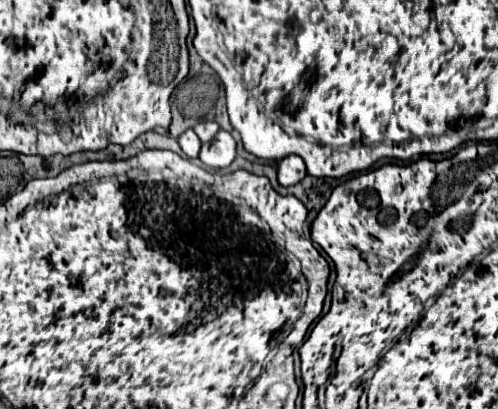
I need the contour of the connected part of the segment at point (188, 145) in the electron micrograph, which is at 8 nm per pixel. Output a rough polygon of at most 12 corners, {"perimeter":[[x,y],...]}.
{"perimeter":[[194,130],[180,134],[178,144],[188,158],[200,152],[200,138]]}

